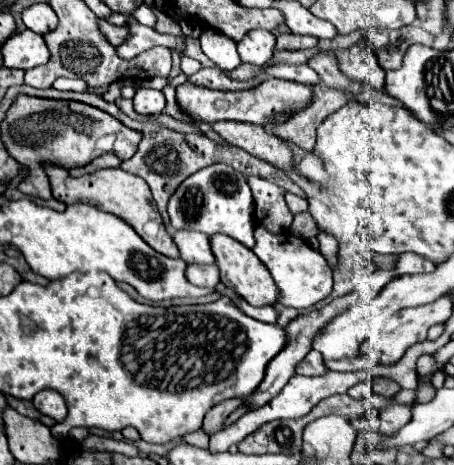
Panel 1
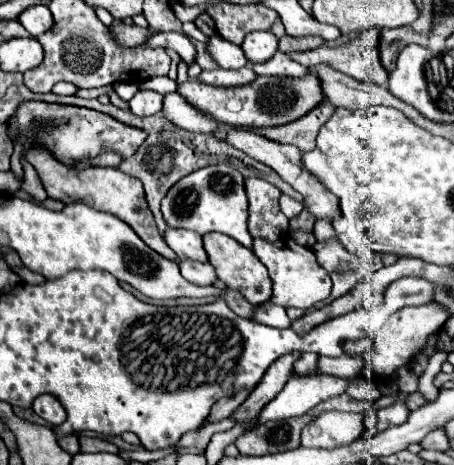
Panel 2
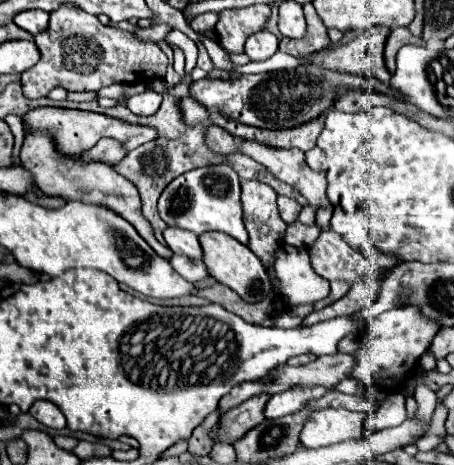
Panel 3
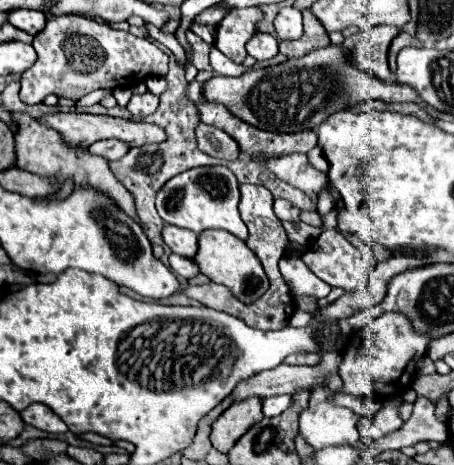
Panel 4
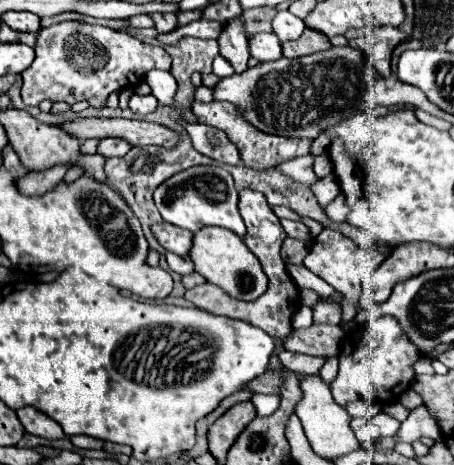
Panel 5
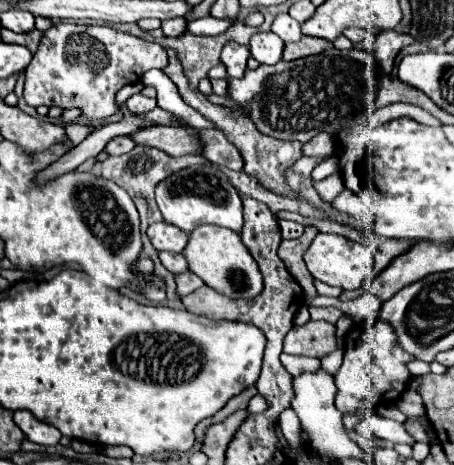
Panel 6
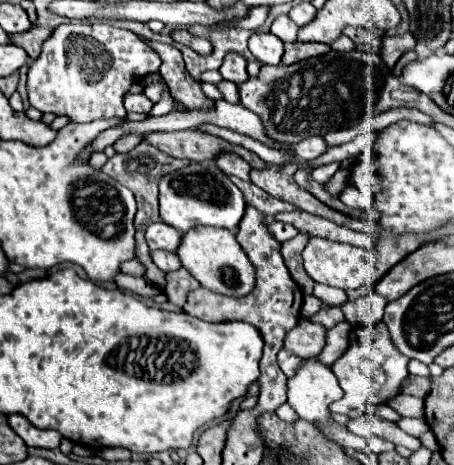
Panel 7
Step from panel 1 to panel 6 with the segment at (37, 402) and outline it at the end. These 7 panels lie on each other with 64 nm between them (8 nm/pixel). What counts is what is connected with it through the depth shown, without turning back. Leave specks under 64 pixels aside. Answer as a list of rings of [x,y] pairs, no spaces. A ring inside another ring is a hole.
[[[16,410],[14,420],[20,426],[20,430],[26,434],[26,438],[32,442],[52,446],[52,444],[58,444],[62,438],[58,428],[52,428],[52,424],[44,424],[36,420],[36,416],[32,416],[32,412],[28,410]]]

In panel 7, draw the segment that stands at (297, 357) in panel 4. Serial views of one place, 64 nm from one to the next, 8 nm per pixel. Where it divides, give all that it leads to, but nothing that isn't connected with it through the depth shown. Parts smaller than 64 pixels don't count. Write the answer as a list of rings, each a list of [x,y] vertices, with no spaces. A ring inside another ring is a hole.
[[[280,350],[280,354],[278,354],[278,364],[280,364],[280,368],[282,368],[282,372],[288,376],[288,378],[292,378],[294,376],[294,372],[296,372],[296,368],[300,368],[300,364],[302,364],[304,360],[302,358],[298,358],[298,356],[294,356],[292,352],[288,352],[288,350]]]

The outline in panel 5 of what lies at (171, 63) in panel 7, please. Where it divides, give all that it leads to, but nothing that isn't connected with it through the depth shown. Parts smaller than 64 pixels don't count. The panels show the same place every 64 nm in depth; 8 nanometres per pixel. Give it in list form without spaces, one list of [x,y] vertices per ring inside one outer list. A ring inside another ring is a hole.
[[[194,102],[192,104],[192,112],[196,114],[196,118],[202,124],[208,124],[208,126],[224,130],[228,134],[228,138],[238,146],[244,164],[248,164],[250,168],[274,168],[284,160],[290,160],[290,158],[300,156],[300,154],[308,154],[310,146],[312,146],[310,138],[282,138],[282,136],[272,136],[272,134],[264,134],[264,132],[256,130],[250,122],[244,120],[244,116],[240,116],[240,112],[232,104]]]

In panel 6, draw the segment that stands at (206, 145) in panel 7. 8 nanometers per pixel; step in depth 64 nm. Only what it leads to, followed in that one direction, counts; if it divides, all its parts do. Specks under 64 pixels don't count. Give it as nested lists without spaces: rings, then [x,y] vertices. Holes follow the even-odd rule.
[[[150,124],[144,128],[138,128],[136,132],[130,134],[136,144],[144,146],[154,146],[170,156],[182,156],[190,152],[200,152],[198,140],[190,130],[176,128],[176,126],[162,126],[162,124]]]

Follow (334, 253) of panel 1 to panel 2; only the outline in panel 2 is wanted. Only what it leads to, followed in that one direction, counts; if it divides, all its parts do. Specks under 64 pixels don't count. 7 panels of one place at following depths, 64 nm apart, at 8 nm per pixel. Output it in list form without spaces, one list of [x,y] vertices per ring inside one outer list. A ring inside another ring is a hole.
[[[316,220],[314,225],[314,235],[317,241],[324,242],[335,238],[334,228],[329,220]]]

